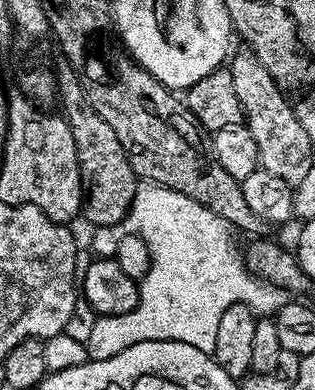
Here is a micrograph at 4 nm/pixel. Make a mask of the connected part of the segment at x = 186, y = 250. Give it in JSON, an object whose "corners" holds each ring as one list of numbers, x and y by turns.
{"corners":[[139,182,136,197,125,222,138,223,136,234,148,245,150,268,140,281,136,309,123,315,104,315,93,320,95,323,91,325,90,332,84,336,90,359,116,357,116,353,124,353,124,349,140,341,153,339,184,341,204,353,213,355,216,349,216,328,220,325,224,309,243,303,254,311,255,316,270,317,288,302,287,292,253,275,246,267,243,248,238,248,238,243,234,240,235,228,231,227,228,221,216,217,216,213,212,213,212,209,208,209,200,201,192,201,192,197,176,193,176,189,168,189,159,183]]}

